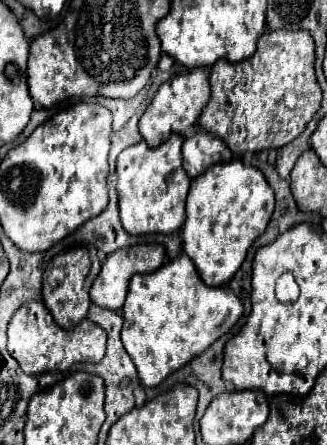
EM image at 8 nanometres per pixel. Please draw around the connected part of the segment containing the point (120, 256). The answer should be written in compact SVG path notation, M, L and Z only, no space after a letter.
M133 245L127 249L119 249L113 251L111 255L107 255L101 273L97 275L93 287L91 287L91 301L103 309L113 309L119 311L125 303L127 297L127 285L131 275L135 273L151 273L155 269L159 269L165 261L165 247L163 245Z

